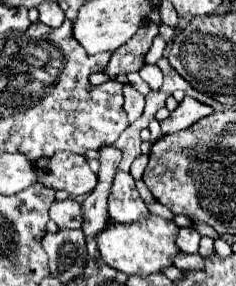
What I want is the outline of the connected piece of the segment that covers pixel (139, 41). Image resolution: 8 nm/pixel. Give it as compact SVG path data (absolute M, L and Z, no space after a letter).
M149 22L149 26L141 26L141 30L137 30L137 34L133 34L133 38L129 42L119 46L111 54L111 60L109 60L109 66L107 66L105 74L115 76L119 72L129 74L129 72L141 70L143 58L145 58L147 50L151 48L151 42L157 36L157 32L159 32L157 24Z

